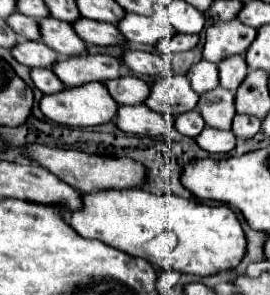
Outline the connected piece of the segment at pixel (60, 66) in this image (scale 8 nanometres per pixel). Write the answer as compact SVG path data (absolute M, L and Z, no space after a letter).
M81 53L73 55L67 59L57 59L53 63L53 73L69 87L89 83L89 81L105 81L105 79L115 79L119 77L121 63L111 57L111 55L91 55L91 53Z

